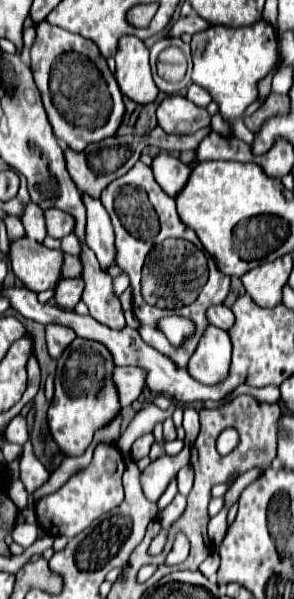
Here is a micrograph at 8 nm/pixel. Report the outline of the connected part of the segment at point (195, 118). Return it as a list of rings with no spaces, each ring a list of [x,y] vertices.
[[[182,94],[166,96],[156,110],[158,126],[170,134],[192,134],[210,126],[210,114],[206,108],[192,104]]]

